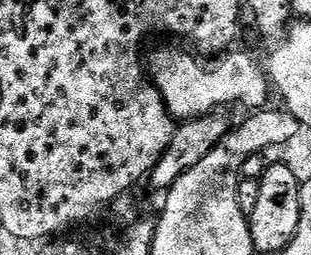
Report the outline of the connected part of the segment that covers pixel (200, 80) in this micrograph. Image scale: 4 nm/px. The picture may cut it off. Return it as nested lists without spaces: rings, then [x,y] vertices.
[[[156,49],[152,58],[146,61],[150,80],[162,95],[173,118],[202,117],[224,107],[220,105],[236,105],[247,97],[252,101],[259,99],[260,69],[252,62],[250,54],[228,51],[215,59],[204,60],[195,52],[184,49]]]

